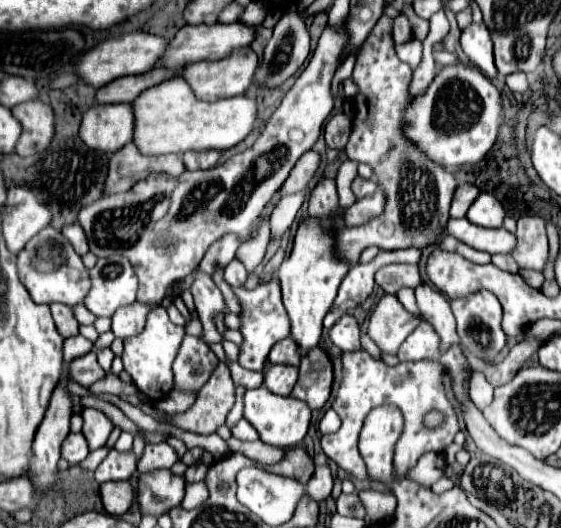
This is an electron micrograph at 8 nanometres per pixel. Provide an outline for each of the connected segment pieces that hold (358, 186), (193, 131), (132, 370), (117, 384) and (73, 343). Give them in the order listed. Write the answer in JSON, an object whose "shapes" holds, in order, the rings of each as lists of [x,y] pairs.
{"shapes":[[[[355,177],[355,181],[353,181],[351,189],[353,189],[353,193],[357,195],[357,199],[361,199],[361,197],[365,197],[365,195],[375,193],[377,183],[375,183],[373,179],[367,179],[367,181],[365,181],[365,179],[361,179],[361,177]]],[[[169,79],[143,91],[133,103],[135,107],[135,145],[147,155],[163,153],[185,153],[189,149],[231,149],[241,143],[257,121],[257,101],[239,95],[231,99],[219,99],[213,103],[195,97],[189,83],[179,79]]],[[[155,307],[149,317],[147,317],[147,325],[143,329],[141,335],[137,335],[135,339],[127,339],[125,349],[123,349],[123,367],[125,371],[131,375],[135,387],[149,397],[151,401],[163,399],[163,395],[167,395],[171,391],[171,383],[173,383],[173,371],[171,365],[175,361],[175,355],[179,351],[185,329],[182,326],[173,324],[168,316],[165,307]]],[[[107,373],[105,375],[105,379],[99,379],[95,385],[91,385],[89,387],[89,391],[93,393],[93,395],[99,395],[99,393],[113,393],[113,395],[117,395],[117,397],[133,397],[135,393],[137,393],[137,389],[133,387],[133,385],[129,385],[129,383],[123,383],[117,375],[113,375],[113,373]]],[[[81,335],[69,337],[63,341],[63,359],[65,363],[71,363],[75,357],[81,357],[93,349],[93,343]]]]}

